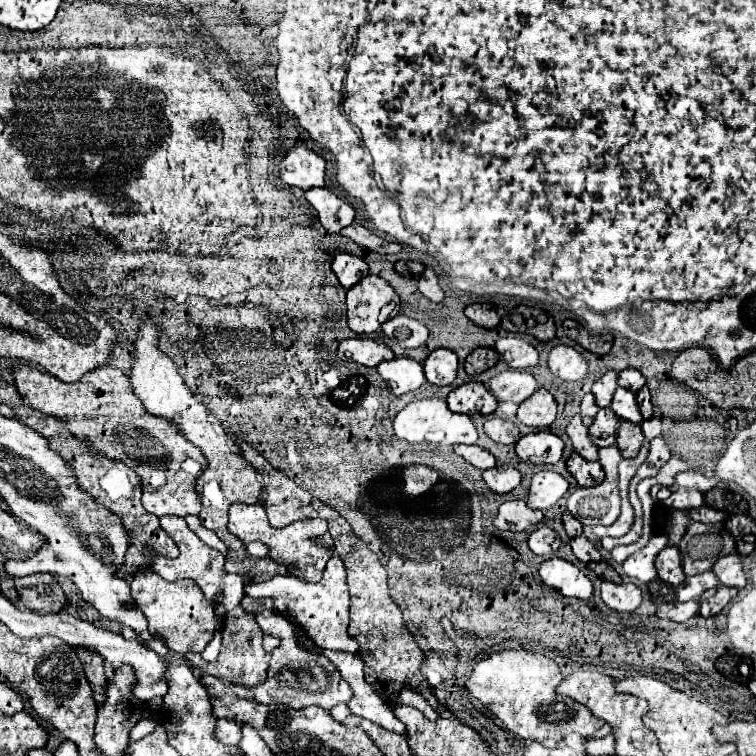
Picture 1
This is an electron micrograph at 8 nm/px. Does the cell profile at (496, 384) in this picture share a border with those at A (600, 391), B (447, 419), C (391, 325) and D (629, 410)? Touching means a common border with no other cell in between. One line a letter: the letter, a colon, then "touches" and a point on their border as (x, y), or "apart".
A: apart
B: apart
C: apart
D: apart

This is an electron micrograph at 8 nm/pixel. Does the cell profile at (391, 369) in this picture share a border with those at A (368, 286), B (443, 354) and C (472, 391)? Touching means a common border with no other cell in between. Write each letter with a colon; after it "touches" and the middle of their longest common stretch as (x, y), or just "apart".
A: apart
B: touches (424, 371)
C: apart

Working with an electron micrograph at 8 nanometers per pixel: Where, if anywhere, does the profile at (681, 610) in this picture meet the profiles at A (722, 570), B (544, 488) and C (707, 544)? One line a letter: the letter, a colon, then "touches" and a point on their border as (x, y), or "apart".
A: apart
B: apart
C: apart

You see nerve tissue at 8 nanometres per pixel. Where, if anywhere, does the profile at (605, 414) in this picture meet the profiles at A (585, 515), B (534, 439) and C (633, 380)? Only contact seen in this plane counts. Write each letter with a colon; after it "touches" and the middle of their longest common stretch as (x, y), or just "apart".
A: touches (608, 445)
B: apart
C: apart

